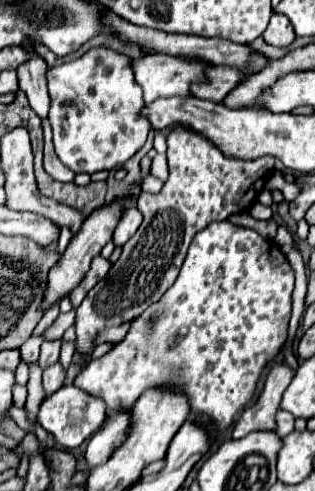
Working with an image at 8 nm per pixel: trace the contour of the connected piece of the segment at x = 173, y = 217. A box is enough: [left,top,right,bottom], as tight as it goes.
[76,127,274,367]

